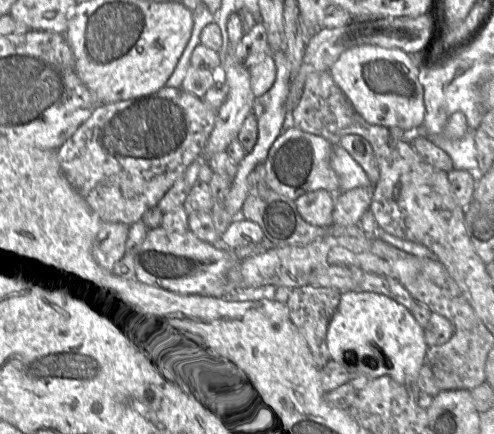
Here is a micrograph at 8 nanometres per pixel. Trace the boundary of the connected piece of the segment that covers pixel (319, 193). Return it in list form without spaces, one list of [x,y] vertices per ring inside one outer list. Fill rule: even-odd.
[[[320,189],[300,196],[295,203],[300,216],[307,223],[317,227],[329,227],[332,225],[336,196]]]

